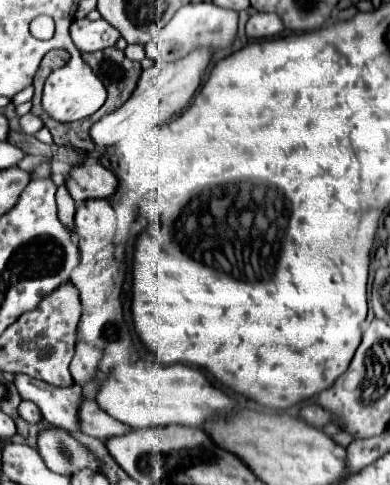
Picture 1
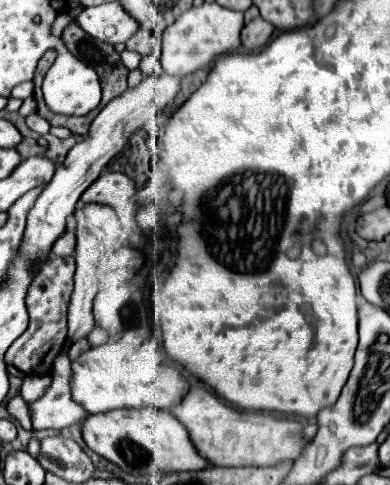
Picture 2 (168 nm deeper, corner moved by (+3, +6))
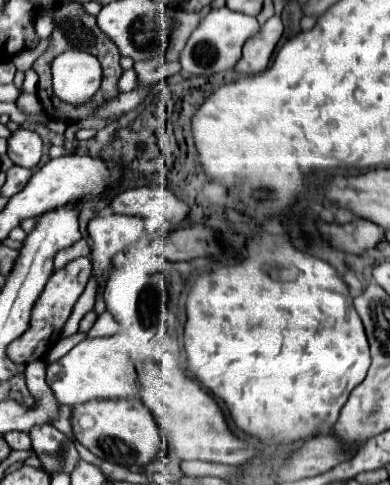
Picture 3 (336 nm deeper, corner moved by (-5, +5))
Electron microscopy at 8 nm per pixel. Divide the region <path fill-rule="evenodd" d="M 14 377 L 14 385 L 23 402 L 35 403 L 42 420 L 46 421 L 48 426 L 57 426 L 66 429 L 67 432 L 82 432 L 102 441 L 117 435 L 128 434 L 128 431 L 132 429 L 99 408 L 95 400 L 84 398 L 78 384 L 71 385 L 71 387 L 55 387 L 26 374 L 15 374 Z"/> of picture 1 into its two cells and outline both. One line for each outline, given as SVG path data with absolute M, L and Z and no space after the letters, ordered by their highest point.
M15 374L14 377L14 385L23 402L35 403L48 426L78 432L78 410L83 397L78 384L55 387L26 374Z
M81 398L78 410L78 432L106 441L117 435L128 434L131 429L129 425L120 423L99 408L95 400Z

